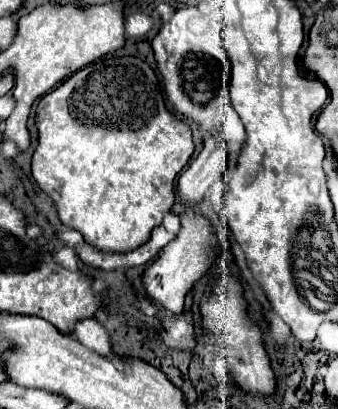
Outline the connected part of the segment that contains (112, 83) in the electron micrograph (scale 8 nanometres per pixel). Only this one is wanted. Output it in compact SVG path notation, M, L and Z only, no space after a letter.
M137 57L99 59L91 65L87 65L85 69L73 73L65 83L61 83L57 89L53 89L43 99L39 99L37 109L35 109L35 125L37 125L37 135L39 137L37 137L37 149L31 157L31 175L33 175L35 183L39 185L39 189L43 193L47 193L47 197L53 201L53 205L59 213L59 221L65 227L79 231L87 243L95 245L101 251L125 253L125 251L131 251L131 249L147 243L149 235L151 235L151 229L161 225L163 215L171 209L171 205L175 201L175 177L187 165L187 161L189 161L189 157L195 149L193 139L191 139L191 129L183 121L179 121L173 113L167 111L163 91L161 91L161 85L159 85L159 79L157 79L155 71L145 61L141 61Z

